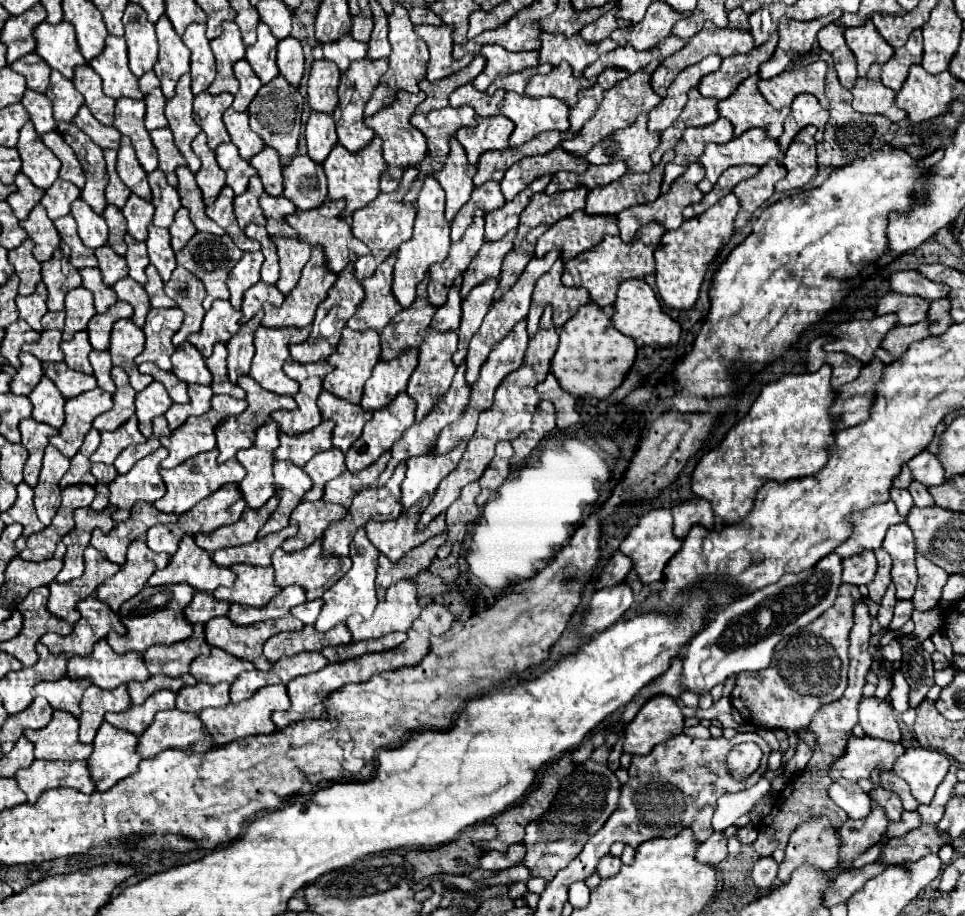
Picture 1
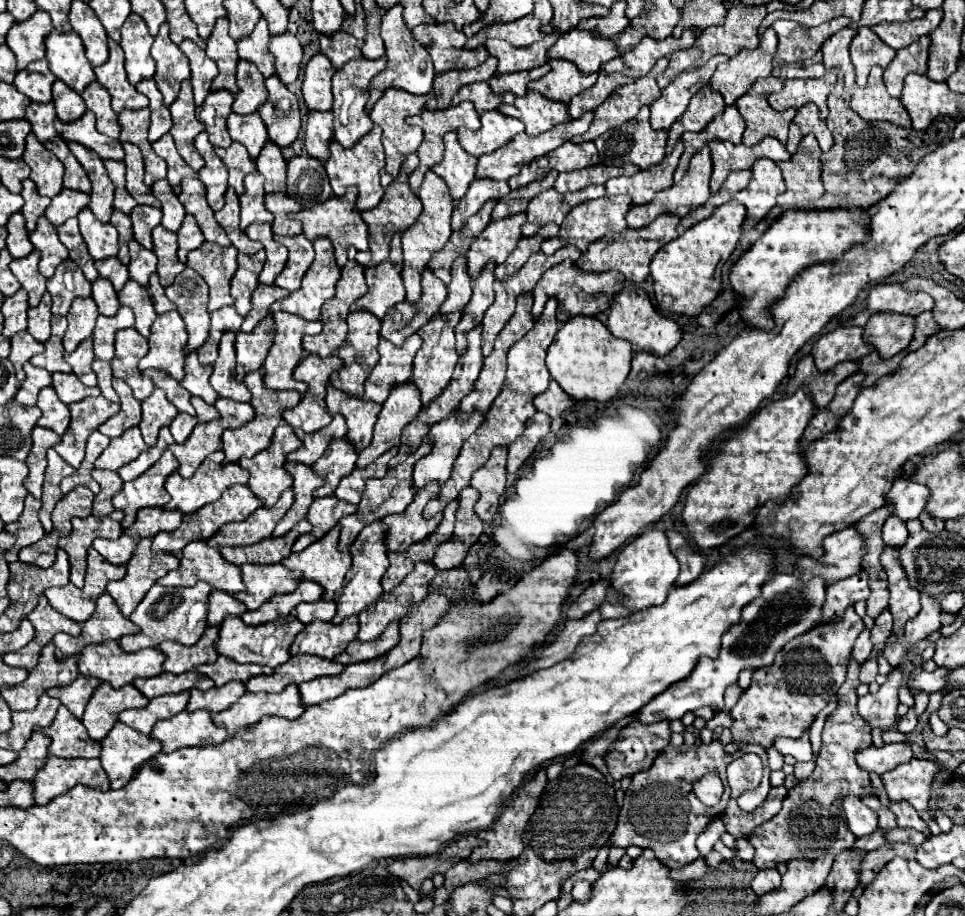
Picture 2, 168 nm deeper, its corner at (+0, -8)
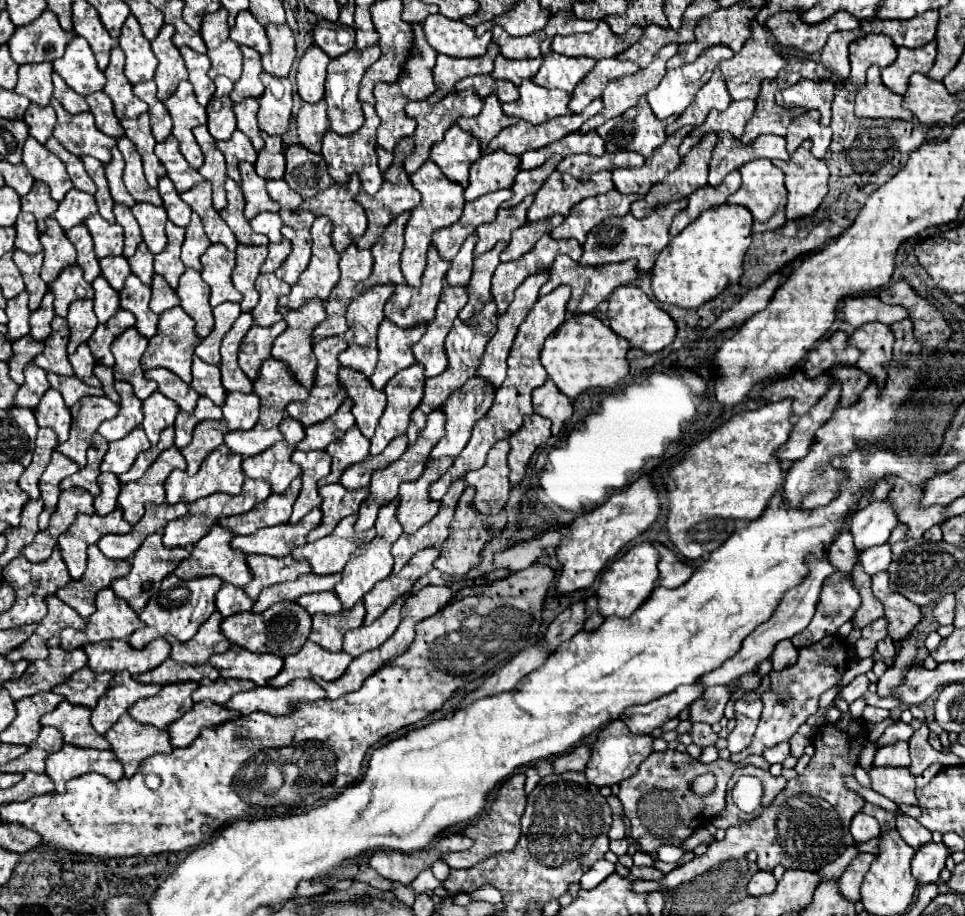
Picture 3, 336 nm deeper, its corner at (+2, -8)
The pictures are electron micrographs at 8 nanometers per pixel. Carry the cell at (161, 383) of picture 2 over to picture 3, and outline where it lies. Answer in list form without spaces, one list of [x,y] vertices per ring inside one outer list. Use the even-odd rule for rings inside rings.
[[[155,368],[155,370],[147,370],[145,376],[149,380],[155,380],[159,384],[159,392],[171,398],[173,402],[177,402],[181,410],[185,412],[195,410],[195,402],[199,394],[189,384],[185,384],[175,372],[169,372],[167,368]]]

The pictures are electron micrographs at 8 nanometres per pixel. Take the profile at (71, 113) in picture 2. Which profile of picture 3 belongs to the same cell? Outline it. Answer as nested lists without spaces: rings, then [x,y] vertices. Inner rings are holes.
[[[57,72],[53,74],[53,84],[55,84],[55,98],[63,104],[63,108],[65,108],[67,112],[77,114],[77,112],[85,112],[85,110],[89,110],[85,98],[83,98],[81,94],[73,92]]]

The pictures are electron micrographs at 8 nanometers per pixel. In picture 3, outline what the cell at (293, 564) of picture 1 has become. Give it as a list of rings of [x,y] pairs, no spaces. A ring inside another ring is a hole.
[[[351,514],[347,518],[343,518],[337,528],[311,544],[299,546],[295,548],[295,552],[291,552],[297,560],[307,558],[313,572],[315,574],[335,574],[341,572],[351,556],[351,552],[355,548],[359,548],[365,542],[371,542],[375,538],[375,530],[367,530],[367,532],[355,532],[353,526],[357,522],[357,514]]]

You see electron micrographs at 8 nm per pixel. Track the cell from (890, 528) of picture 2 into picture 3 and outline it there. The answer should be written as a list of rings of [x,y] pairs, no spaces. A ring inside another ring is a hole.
[[[881,544],[879,548],[871,548],[871,550],[863,552],[863,554],[859,556],[859,562],[861,562],[863,570],[865,570],[869,576],[887,570],[889,564],[891,564],[889,544]]]

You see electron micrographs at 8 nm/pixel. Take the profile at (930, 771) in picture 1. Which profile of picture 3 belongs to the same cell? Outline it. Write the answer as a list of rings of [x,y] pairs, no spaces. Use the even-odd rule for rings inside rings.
[[[871,768],[871,788],[897,804],[917,804],[915,776],[907,768]]]

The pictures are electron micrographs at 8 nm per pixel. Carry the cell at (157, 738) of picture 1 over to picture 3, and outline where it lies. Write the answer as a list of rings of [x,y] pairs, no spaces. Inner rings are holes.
[[[211,700],[197,702],[183,718],[171,724],[169,734],[171,734],[171,744],[177,746],[189,746],[203,728],[219,726],[227,720],[235,718],[235,712],[231,712],[227,706],[215,704]]]

